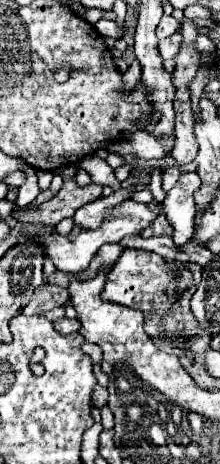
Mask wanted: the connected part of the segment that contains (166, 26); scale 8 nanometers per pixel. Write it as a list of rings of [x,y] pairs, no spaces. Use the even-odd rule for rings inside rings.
[[[164,16],[162,20],[160,20],[160,26],[158,26],[158,38],[168,38],[168,36],[172,36],[176,30],[180,28],[180,22],[176,20],[176,18],[172,18],[172,16]]]

